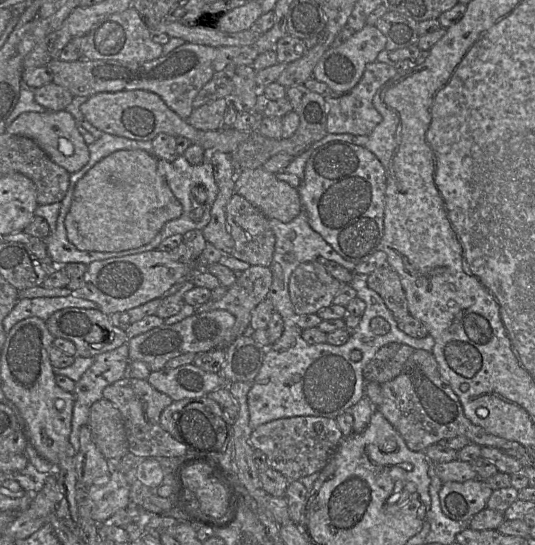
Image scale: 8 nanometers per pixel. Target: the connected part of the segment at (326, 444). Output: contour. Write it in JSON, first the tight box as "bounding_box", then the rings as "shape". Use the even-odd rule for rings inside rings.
{"bounding_box":[250,416,344,481],"shape":[[[299,416],[273,420],[256,427],[250,443],[254,451],[263,452],[270,468],[284,475],[289,481],[319,474],[329,463],[344,436],[335,419]]]}

